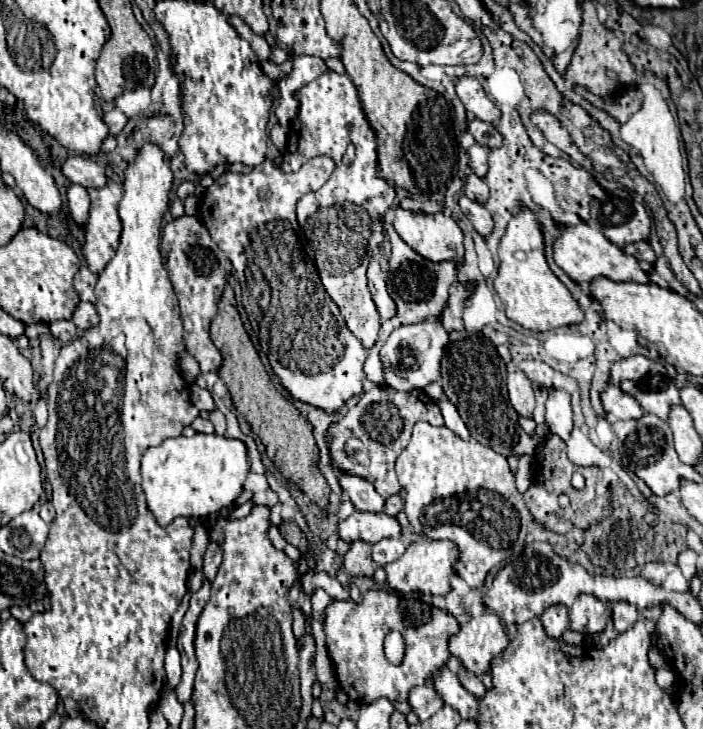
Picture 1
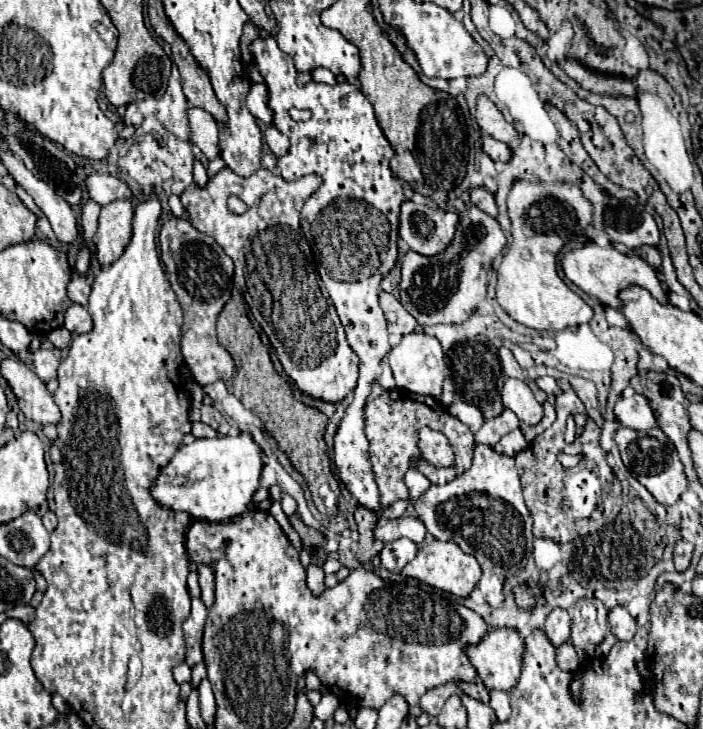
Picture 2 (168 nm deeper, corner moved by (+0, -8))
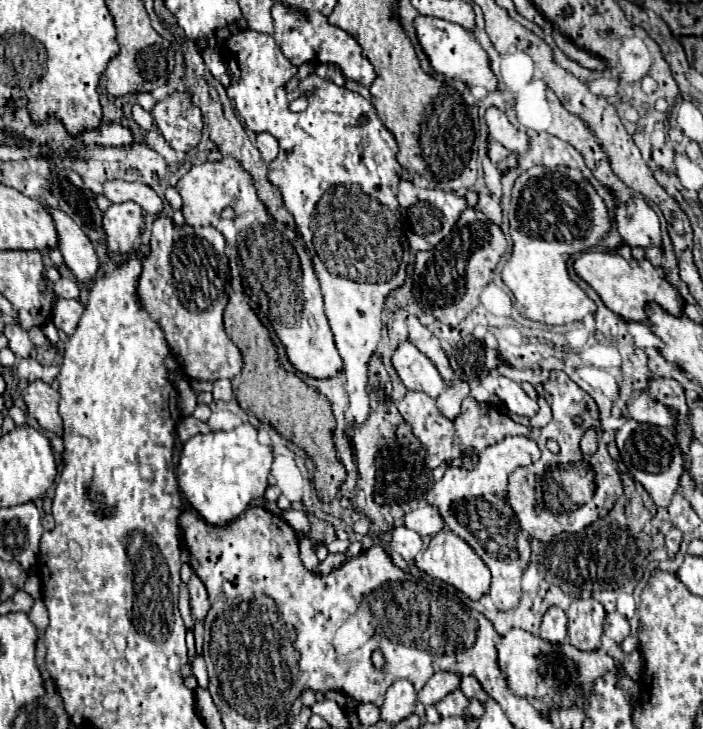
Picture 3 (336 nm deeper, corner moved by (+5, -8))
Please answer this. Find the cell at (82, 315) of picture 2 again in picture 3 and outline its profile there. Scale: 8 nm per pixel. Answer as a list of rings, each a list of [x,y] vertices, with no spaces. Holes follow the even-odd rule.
[[[58,298],[56,306],[54,306],[54,312],[52,312],[54,326],[70,336],[70,334],[74,334],[82,312],[84,312],[84,306],[78,300],[62,300],[62,298]]]

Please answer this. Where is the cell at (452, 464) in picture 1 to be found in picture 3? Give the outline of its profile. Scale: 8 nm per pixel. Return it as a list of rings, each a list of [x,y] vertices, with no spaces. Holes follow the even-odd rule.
[[[508,436],[506,440],[486,448],[476,468],[448,468],[440,482],[436,482],[426,502],[432,504],[446,528],[460,536],[490,568],[492,584],[488,596],[498,610],[510,610],[520,600],[520,578],[530,560],[530,536],[520,528],[516,514],[508,508],[508,474],[518,464],[532,464],[540,458],[536,442],[524,436]]]

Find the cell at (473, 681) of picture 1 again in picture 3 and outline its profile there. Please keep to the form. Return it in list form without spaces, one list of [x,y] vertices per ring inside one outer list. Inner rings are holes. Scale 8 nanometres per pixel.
[[[462,676],[462,684],[460,684],[460,690],[466,694],[466,698],[476,698],[480,700],[482,704],[488,700],[488,694],[482,690],[480,682],[472,676]]]

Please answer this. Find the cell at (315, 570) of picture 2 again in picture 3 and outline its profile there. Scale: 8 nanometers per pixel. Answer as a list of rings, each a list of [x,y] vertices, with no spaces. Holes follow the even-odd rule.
[[[304,538],[304,540],[300,542],[300,560],[302,560],[302,564],[304,564],[310,572],[316,572],[316,570],[318,570],[318,558],[316,558],[314,548],[312,548],[312,544],[310,544],[308,538]]]

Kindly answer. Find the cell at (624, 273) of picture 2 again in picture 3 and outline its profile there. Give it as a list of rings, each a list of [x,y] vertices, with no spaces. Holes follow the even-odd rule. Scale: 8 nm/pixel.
[[[584,252],[576,258],[574,272],[596,290],[606,308],[610,308],[624,320],[648,324],[648,318],[644,314],[644,306],[648,302],[660,304],[666,312],[674,316],[682,316],[682,298],[664,278],[660,278],[656,268],[648,260],[624,260],[616,252]]]

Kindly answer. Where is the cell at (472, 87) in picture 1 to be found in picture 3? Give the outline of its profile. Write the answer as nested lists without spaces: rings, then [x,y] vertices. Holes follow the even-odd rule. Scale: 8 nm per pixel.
[[[488,108],[486,114],[486,126],[488,126],[488,132],[490,132],[490,138],[500,142],[504,148],[508,148],[510,152],[516,152],[516,154],[522,154],[526,148],[528,148],[528,136],[520,130],[516,130],[504,112],[500,112],[498,108]]]

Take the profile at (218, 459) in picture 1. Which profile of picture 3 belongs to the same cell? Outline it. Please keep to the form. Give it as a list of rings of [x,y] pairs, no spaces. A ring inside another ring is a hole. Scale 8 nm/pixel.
[[[242,424],[230,432],[196,434],[184,444],[176,480],[186,500],[208,524],[224,526],[264,496],[272,458],[272,448],[256,440],[256,428],[250,424]]]

